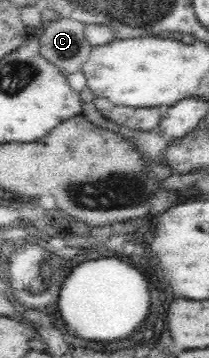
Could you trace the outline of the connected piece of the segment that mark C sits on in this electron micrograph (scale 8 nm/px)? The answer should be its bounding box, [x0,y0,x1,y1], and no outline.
[39,16,93,76]

